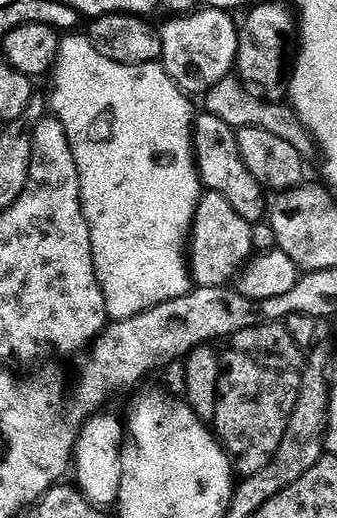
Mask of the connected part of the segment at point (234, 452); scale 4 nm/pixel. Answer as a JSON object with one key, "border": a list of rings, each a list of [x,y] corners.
{"border":[[[265,323],[265,339],[273,351],[267,351],[275,355],[277,359],[221,359],[221,374],[217,380],[217,406],[211,418],[215,436],[221,442],[234,470],[242,478],[255,475],[263,471],[273,461],[277,454],[279,443],[285,434],[285,422],[291,408],[291,402],[299,388],[301,374],[303,372],[303,353],[297,350],[294,334],[284,324],[273,323],[273,335],[271,335],[271,323]]]}

